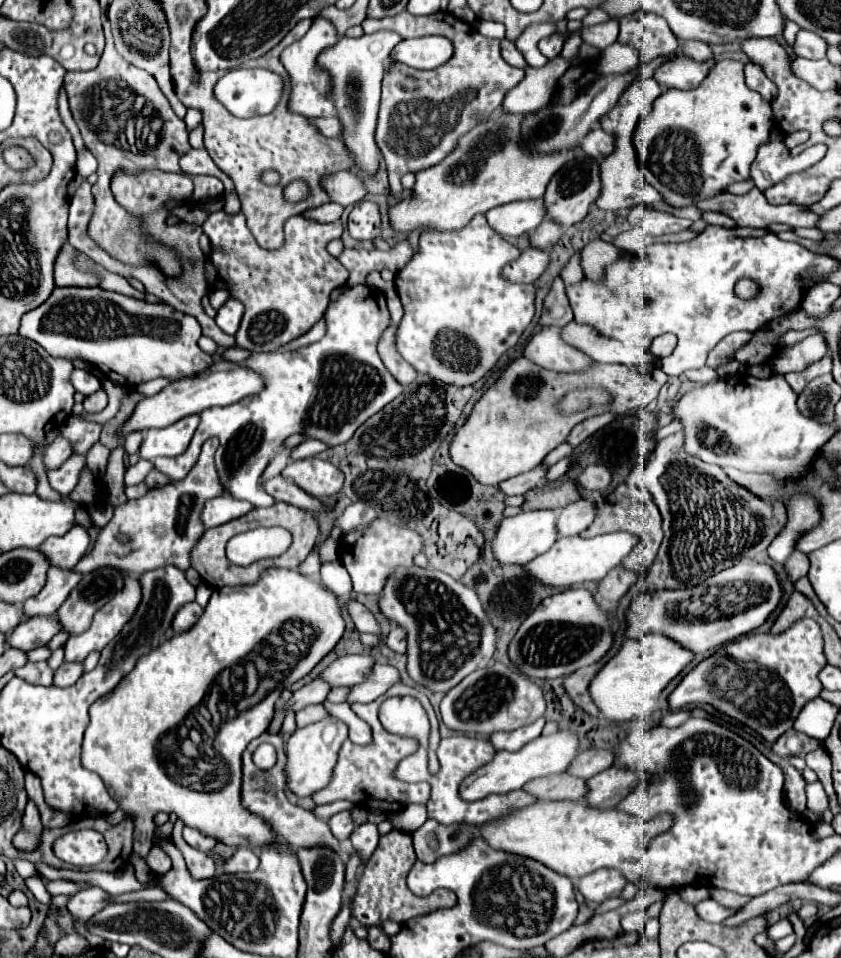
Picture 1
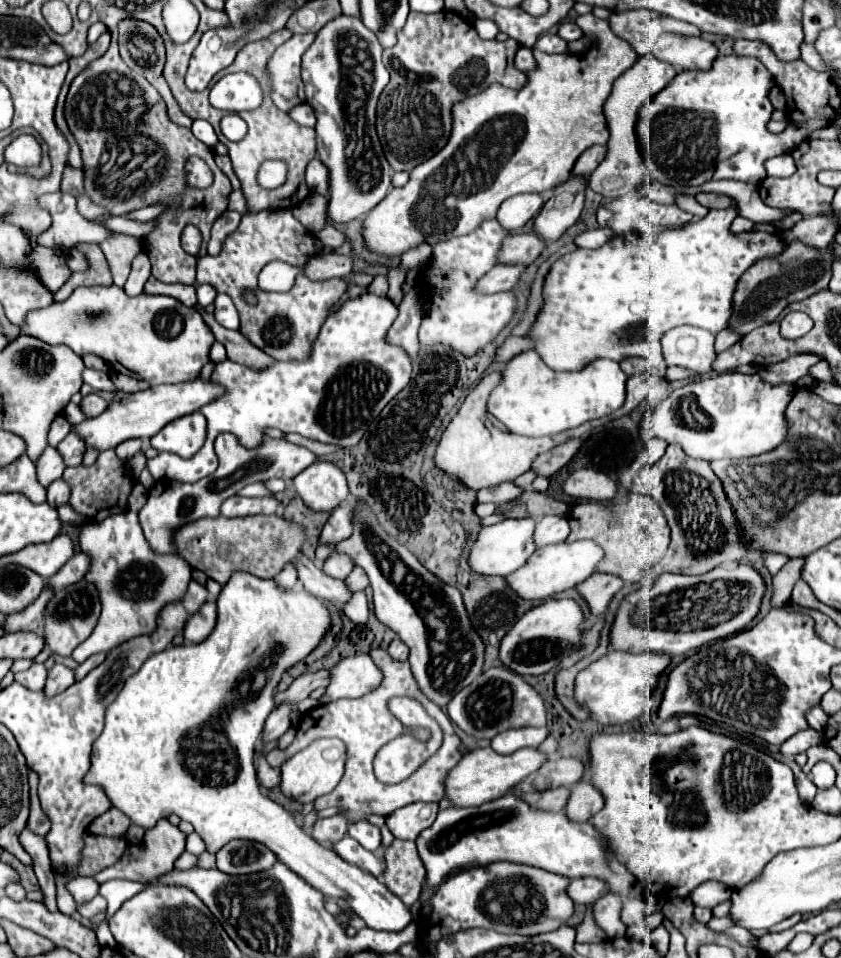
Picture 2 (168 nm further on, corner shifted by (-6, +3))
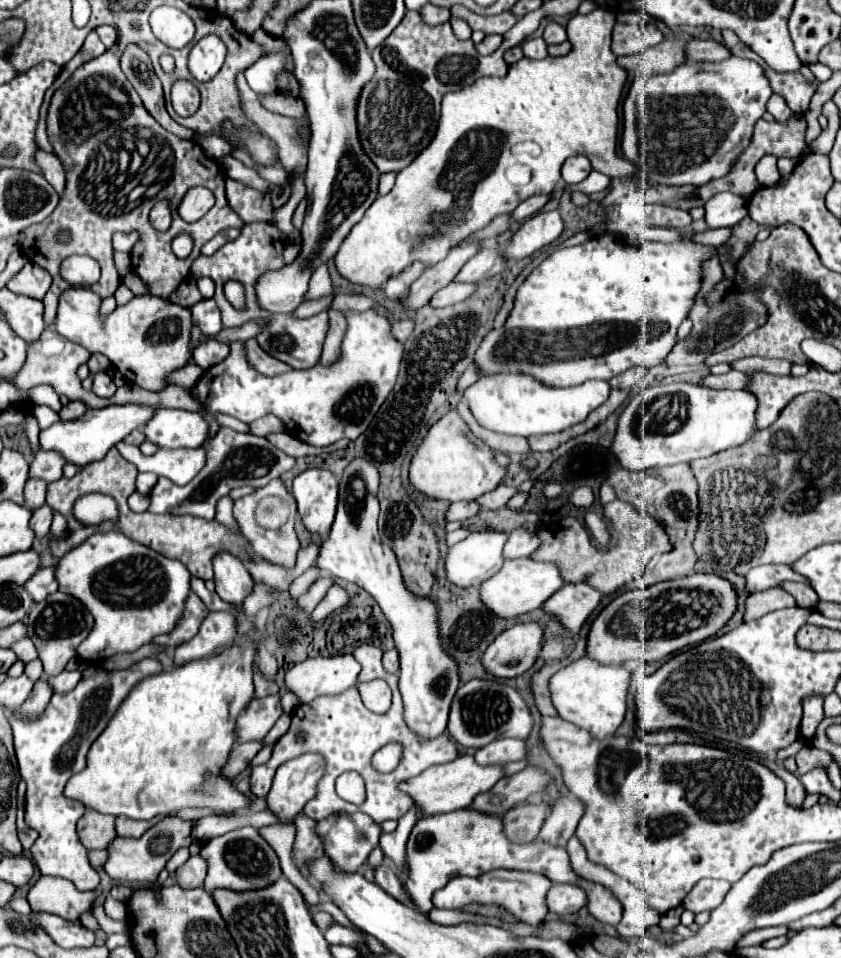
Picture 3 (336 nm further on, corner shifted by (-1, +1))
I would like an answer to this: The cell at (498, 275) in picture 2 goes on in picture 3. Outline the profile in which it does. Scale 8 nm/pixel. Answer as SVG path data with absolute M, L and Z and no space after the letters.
M452 282L446 288L442 288L440 292L436 292L436 296L432 296L428 306L432 306L432 308L452 306L452 304L468 298L474 290L476 290L476 284L458 284L458 282Z

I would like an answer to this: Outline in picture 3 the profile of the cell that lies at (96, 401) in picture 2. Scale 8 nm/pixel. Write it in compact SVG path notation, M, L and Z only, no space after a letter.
M68 402L58 414L60 414L60 420L76 420L76 418L82 416L86 410L88 410L86 404L80 404L80 402Z

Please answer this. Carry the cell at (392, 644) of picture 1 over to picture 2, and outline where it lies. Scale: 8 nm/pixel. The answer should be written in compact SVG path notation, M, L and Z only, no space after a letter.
M395 638L395 640L389 644L387 652L389 652L395 660L407 660L407 656L409 656L409 648L407 648L399 638Z

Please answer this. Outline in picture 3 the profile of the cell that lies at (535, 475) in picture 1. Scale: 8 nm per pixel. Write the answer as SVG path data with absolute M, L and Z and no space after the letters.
M454 502L448 508L446 520L448 522L464 522L464 520L476 516L478 510L480 510L480 506L476 502Z

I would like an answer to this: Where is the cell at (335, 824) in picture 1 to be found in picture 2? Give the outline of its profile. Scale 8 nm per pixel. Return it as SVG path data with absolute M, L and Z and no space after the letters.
M331 816L331 818L319 818L313 826L313 838L317 842L335 842L347 834L349 820L345 816Z

